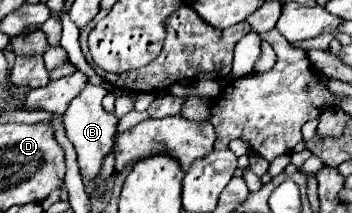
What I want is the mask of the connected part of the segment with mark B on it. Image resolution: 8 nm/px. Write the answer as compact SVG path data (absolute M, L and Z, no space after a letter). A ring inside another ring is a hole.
M91 82L83 88L83 92L79 92L79 96L69 104L69 108L65 110L65 118L63 118L63 126L67 132L67 138L71 140L71 144L75 146L77 152L77 162L79 162L79 170L83 176L83 182L91 182L99 170L101 170L101 160L103 156L111 150L113 146L113 134L117 128L117 118L115 114L107 114L101 108L101 100L107 94L105 88L101 86L93 86Z

